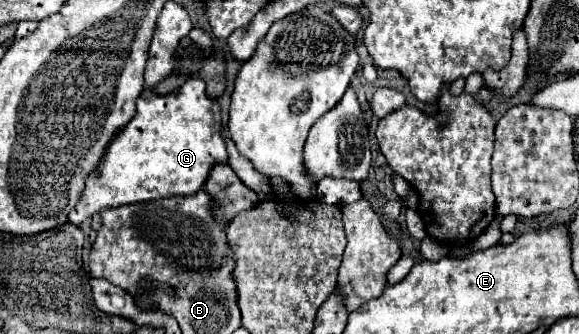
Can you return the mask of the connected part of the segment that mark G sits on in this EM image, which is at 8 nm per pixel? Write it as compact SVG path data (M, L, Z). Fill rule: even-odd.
M189 79L183 87L169 95L141 95L137 101L135 117L125 125L125 129L109 143L109 151L105 151L105 159L101 161L101 173L91 175L85 183L83 199L69 213L69 221L79 226L93 213L99 213L107 207L119 207L129 203L153 201L173 195L195 195L207 181L209 171L215 163L227 163L229 155L225 149L225 139L221 135L221 107L217 101L209 99L205 93L203 79Z

